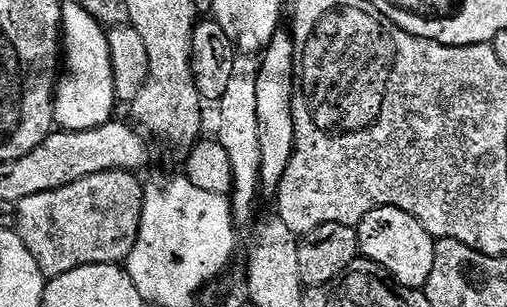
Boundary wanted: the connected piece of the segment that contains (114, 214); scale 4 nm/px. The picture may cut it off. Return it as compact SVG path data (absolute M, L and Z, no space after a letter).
M102 171L96 175L85 177L81 181L73 181L73 185L65 185L61 189L53 189L45 193L37 193L33 197L25 197L17 204L17 236L23 242L21 245L23 251L33 253L33 257L37 261L37 265L41 269L41 273L48 280L61 277L61 273L69 273L70 271L83 271L87 267L107 267L110 263L126 264L129 253L133 253L133 245L137 245L137 233L141 229L141 213L143 212L143 197L145 187L139 184L140 176L130 171Z

